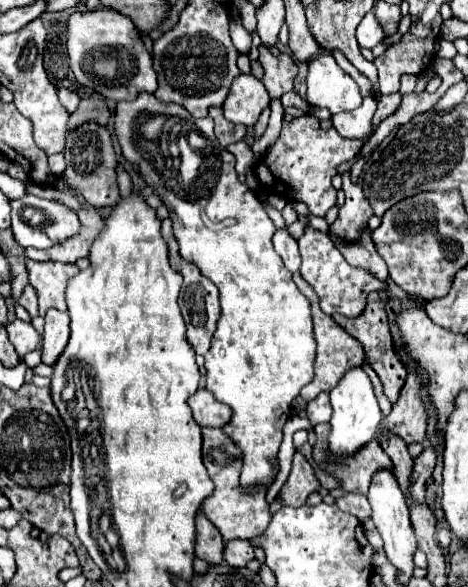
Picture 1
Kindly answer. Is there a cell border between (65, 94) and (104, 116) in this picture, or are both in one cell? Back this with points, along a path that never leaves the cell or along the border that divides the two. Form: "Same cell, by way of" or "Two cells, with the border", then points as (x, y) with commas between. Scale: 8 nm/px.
Two cells, with the border (69, 114), (72, 114), (74, 113), (74, 111), (76, 111), (78, 105), (80, 104), (82, 95)

